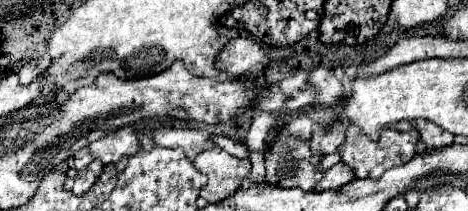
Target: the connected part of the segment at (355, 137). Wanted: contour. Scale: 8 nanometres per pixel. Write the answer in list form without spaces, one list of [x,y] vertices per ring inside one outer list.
[[[349,126],[345,132],[345,142],[341,144],[341,148],[337,150],[341,154],[341,162],[349,164],[349,168],[353,168],[355,178],[375,178],[381,176],[383,172],[387,172],[393,166],[401,166],[405,162],[409,162],[415,156],[415,142],[419,140],[417,130],[411,132],[401,132],[397,128],[385,128],[381,132],[379,142],[371,142],[361,128],[357,126]]]

